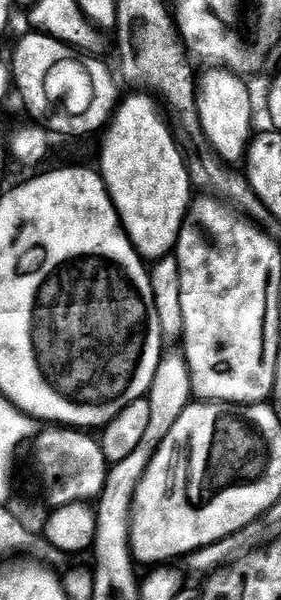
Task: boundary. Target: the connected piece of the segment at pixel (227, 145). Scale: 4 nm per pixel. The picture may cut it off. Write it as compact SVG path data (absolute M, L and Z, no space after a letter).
M212 67L205 73L208 74L199 78L196 99L196 109L200 113L204 136L225 163L243 162L248 156L248 146L254 136L249 82L243 77L237 77L235 72L226 67Z

